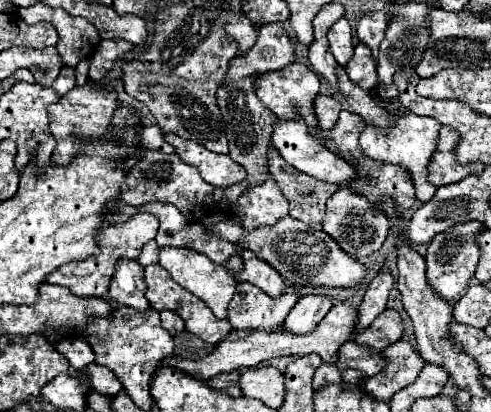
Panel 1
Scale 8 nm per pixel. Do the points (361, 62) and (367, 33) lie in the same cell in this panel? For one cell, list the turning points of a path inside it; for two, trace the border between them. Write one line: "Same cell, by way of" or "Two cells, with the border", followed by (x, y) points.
Two cells, with the border (360, 42), (362, 42), (364, 45), (367, 45), (367, 48), (371, 49), (373, 56), (376, 58)

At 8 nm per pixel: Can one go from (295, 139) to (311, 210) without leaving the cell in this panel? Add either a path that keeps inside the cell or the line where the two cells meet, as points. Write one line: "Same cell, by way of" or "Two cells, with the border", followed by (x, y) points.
Two cells, with the border (271, 144), (274, 144), (278, 153), (300, 173), (305, 173), (326, 183), (335, 183), (340, 187)

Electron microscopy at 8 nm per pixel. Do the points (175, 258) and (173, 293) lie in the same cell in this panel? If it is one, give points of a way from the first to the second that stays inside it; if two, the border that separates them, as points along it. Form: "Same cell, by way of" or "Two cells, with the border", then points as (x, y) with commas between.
Two cells, with the border (159, 264), (170, 273), (176, 283), (179, 283), (184, 289), (202, 299), (218, 319), (227, 318)

